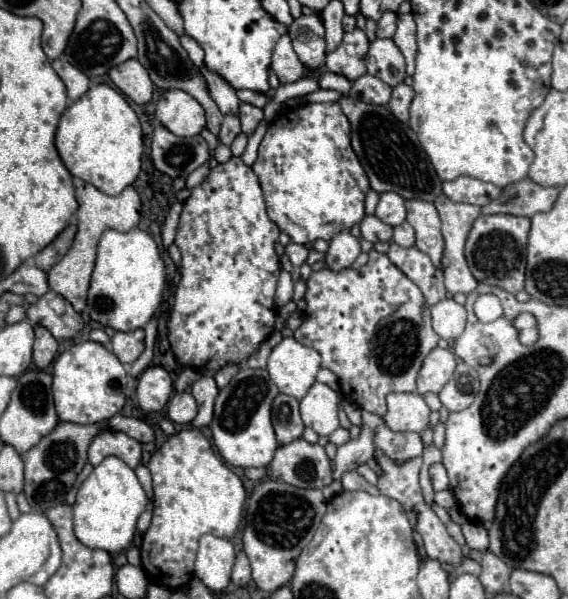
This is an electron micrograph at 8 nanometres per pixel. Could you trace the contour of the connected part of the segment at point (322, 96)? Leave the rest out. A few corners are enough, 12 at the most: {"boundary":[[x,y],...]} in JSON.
{"boundary":[[318,89],[298,101],[326,103],[338,101],[340,95],[334,91]]}

